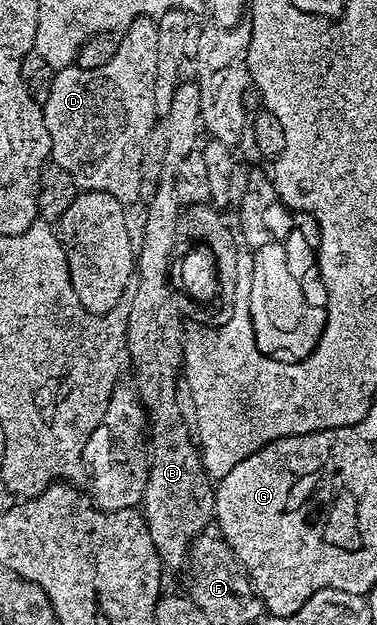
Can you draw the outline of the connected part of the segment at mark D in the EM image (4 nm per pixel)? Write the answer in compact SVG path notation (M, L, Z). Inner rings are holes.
M141 18L132 21L119 37L119 41L114 58L110 58L106 66L94 70L82 70L75 66L59 69L52 77L50 94L42 102L42 107L46 130L50 130L51 163L66 170L77 189L108 192L121 202L129 202L128 200L138 199L140 190L142 191L139 172L142 152L144 145L153 135L152 127L158 124L154 110L154 78L158 75L156 20Z

